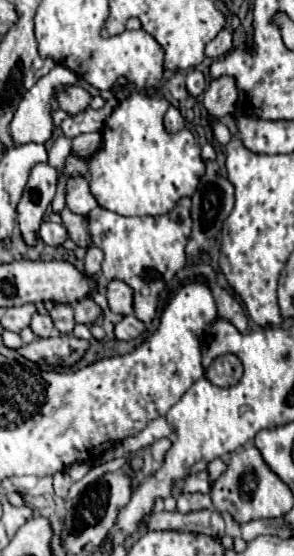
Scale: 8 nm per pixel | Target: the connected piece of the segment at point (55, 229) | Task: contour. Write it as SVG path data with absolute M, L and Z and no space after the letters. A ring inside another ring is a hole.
M42 221L40 229L38 229L38 237L46 243L46 245L62 245L68 239L68 233L64 229L64 225L54 223L54 221Z

